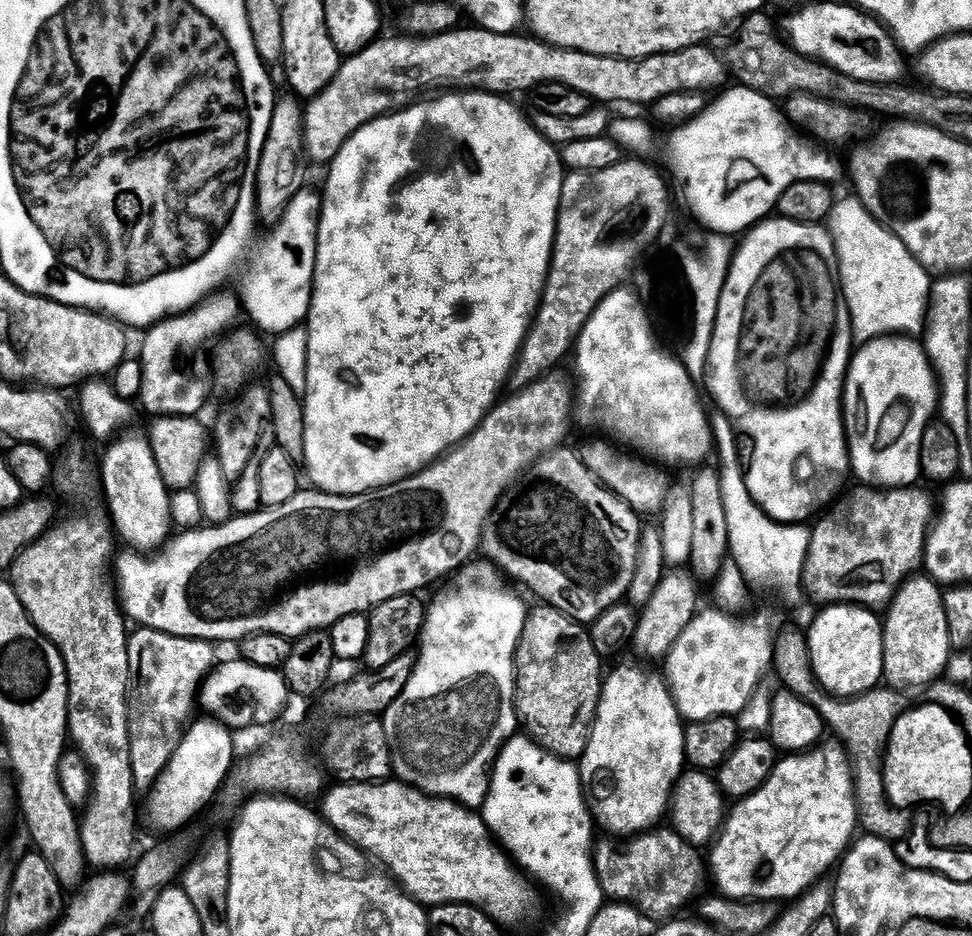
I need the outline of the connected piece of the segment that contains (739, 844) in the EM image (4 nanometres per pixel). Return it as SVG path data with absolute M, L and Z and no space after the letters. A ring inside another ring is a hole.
M788 754L773 768L767 782L752 796L746 796L727 813L711 845L710 876L730 900L795 901L804 895L828 867L835 865L853 843L858 832L858 801L854 795L851 763L823 764Z

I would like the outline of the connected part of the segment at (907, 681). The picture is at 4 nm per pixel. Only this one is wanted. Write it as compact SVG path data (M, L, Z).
M920 574L905 580L887 605L888 617L882 620L882 680L885 685L888 683L889 689L924 690L929 684L941 679L940 671L948 664L950 641L946 616L942 611L942 592L940 596L939 591L941 589L935 580Z

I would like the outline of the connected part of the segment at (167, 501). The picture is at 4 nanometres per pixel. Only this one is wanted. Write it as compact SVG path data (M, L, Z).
M147 439L119 440L111 445L113 448L105 454L100 464L104 496L108 499L106 508L118 536L120 531L121 538L132 547L129 549L140 554L152 554L169 539L168 528L173 527L170 489L164 485L156 459L152 456L152 445Z

